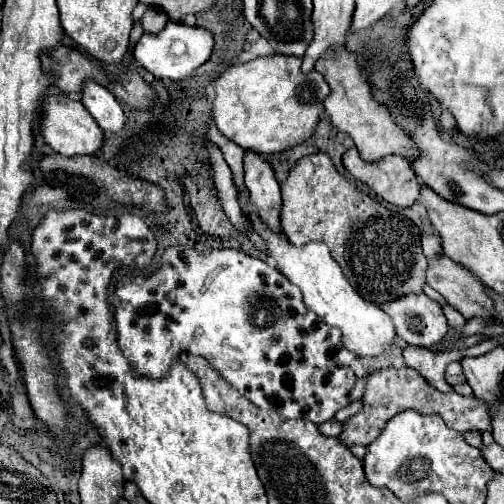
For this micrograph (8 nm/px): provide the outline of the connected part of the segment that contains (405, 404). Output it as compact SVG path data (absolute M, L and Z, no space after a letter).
M402 366L402 368L384 368L384 370L370 374L366 382L366 390L364 390L364 408L356 416L344 422L344 430L338 438L346 442L346 446L352 446L352 444L368 446L380 436L380 432L384 430L390 418L410 408L420 414L440 414L446 426L450 426L452 430L460 434L466 434L466 432L482 434L482 432L492 430L492 410L484 400L476 398L474 394L472 396L460 396L456 392L444 394L436 390L416 368Z

